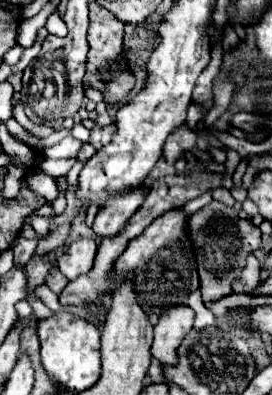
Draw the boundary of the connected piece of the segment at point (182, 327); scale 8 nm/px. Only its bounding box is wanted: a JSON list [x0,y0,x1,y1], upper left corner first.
[152,304,194,364]

